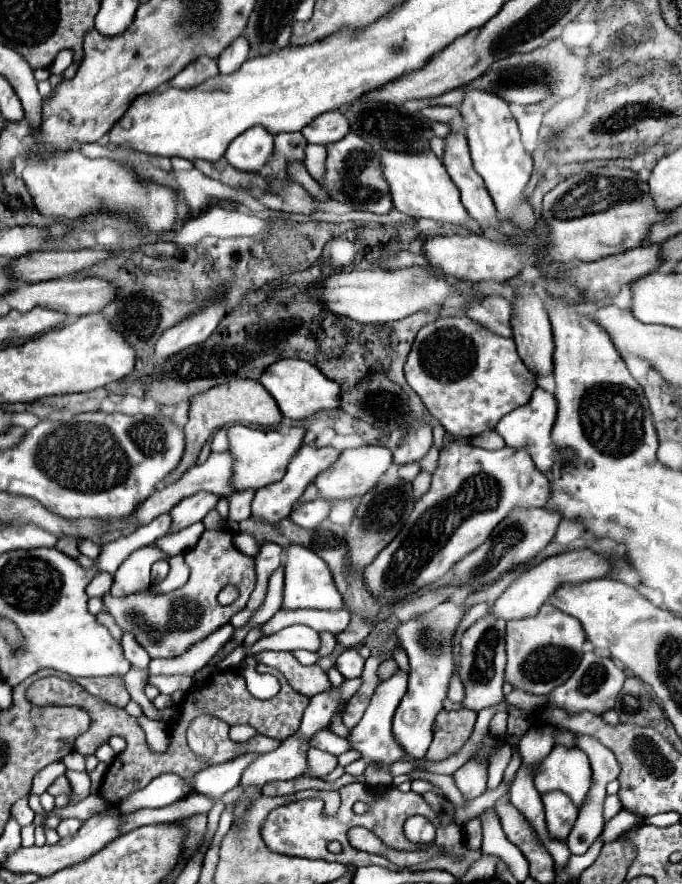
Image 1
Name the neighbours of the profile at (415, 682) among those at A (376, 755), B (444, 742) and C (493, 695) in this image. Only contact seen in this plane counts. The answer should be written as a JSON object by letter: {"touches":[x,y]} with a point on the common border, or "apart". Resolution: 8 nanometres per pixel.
{"A":{"touches":[394,714]},"B":{"touches":[432,732]},"C":{"touches":[459,658]}}

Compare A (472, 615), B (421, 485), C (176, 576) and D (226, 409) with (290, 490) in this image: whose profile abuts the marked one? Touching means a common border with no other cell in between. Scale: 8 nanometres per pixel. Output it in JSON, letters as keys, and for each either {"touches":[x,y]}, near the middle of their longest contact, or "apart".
{"A":"apart","B":"apart","C":"apart","D":"apart"}

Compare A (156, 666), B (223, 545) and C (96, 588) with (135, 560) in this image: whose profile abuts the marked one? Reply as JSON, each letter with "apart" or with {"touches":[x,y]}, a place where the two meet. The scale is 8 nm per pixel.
{"A":"apart","B":{"touches":[128,594]},"C":{"touches":[111,583]}}

